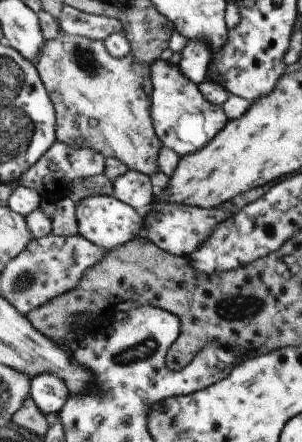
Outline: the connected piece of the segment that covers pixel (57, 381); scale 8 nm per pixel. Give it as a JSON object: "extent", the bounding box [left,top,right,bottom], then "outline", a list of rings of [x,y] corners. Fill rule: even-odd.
{"extent":[29,373,70,414],"outline":[[[40,373],[31,377],[29,397],[44,414],[58,414],[70,396],[63,378],[54,373]]]}

